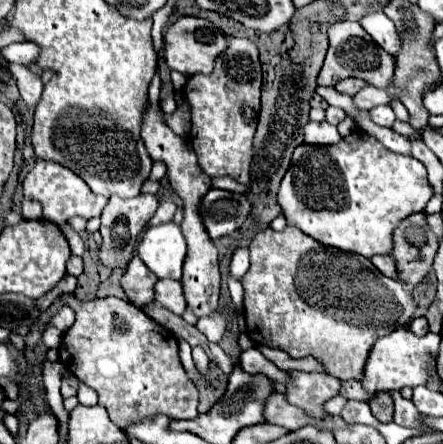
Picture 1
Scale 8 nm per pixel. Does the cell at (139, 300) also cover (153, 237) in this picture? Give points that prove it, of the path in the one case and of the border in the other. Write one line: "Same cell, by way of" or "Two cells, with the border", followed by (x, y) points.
Two cells, with the border (137, 254), (140, 257), (140, 260), (142, 260), (142, 262), (144, 262), (144, 264), (146, 264), (146, 266), (159, 279)

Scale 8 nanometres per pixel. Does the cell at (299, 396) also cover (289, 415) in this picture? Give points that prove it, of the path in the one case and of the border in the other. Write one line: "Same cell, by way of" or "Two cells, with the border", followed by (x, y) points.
Two cells, with the border (284, 394), (286, 400), (291, 405), (297, 406), (298, 408), (305, 410), (307, 412), (307, 415), (311, 416), (311, 419), (316, 420)

